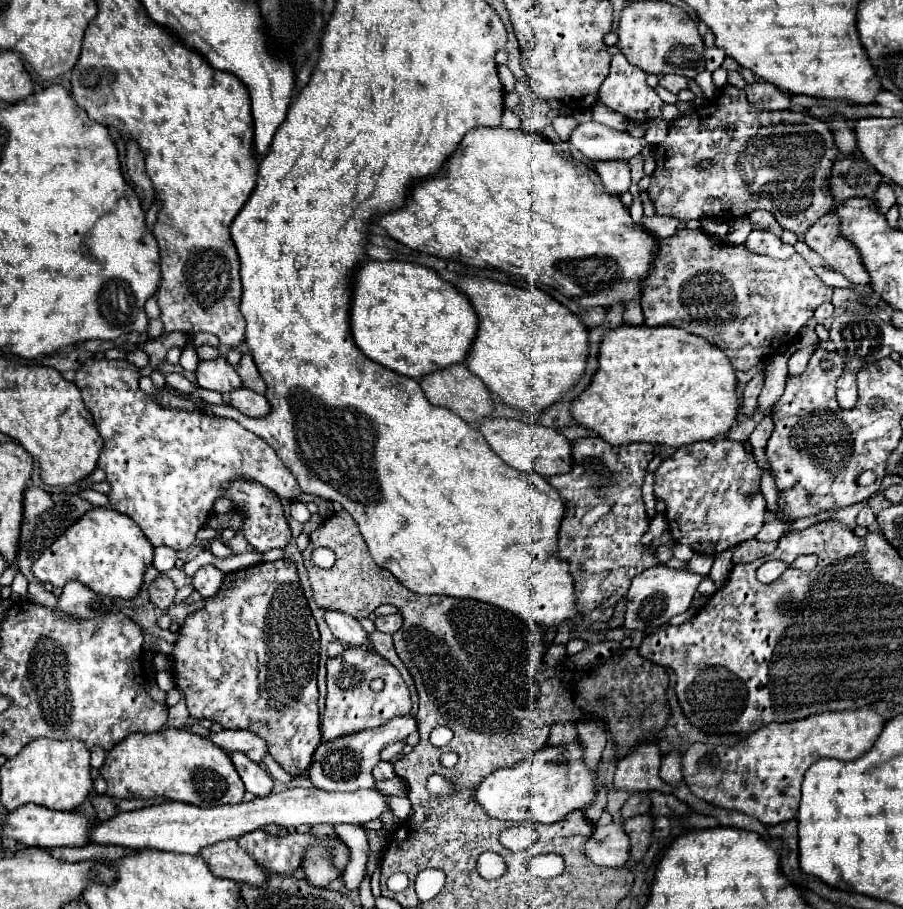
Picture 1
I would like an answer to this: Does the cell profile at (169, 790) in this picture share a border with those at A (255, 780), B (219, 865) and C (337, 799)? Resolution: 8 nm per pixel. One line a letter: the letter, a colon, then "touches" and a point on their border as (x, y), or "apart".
A: touches (237, 772)
B: apart
C: touches (203, 806)

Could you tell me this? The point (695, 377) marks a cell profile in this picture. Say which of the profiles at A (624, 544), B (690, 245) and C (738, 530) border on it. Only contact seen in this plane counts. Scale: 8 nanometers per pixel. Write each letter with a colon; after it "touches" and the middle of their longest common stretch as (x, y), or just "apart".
A: touches (623, 444)
B: touches (698, 336)
C: touches (700, 441)

